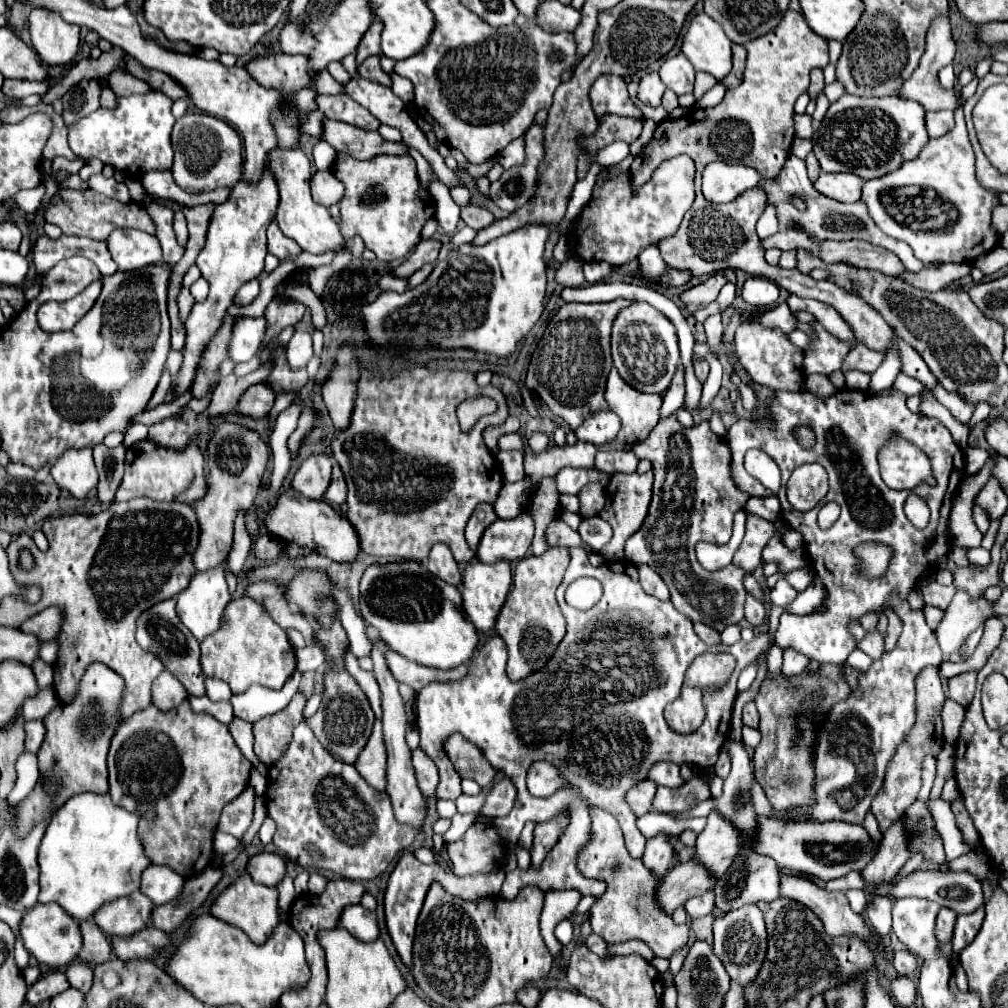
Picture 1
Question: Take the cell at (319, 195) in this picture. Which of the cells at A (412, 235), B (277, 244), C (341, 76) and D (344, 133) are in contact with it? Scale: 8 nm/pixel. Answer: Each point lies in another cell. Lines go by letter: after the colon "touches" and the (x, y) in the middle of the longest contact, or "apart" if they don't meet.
A: touches (341, 182)
B: apart
C: apart
D: apart

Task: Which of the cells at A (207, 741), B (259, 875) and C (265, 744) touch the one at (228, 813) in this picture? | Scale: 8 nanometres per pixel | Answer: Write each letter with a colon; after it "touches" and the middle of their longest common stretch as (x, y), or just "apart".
A: touches (227, 803)
B: apart
C: apart

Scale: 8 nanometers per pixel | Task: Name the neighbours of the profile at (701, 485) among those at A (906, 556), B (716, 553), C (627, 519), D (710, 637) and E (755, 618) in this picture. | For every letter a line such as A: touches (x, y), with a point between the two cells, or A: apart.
A: touches (731, 469)
B: touches (701, 565)
C: touches (645, 515)
D: touches (707, 625)
E: touches (744, 605)

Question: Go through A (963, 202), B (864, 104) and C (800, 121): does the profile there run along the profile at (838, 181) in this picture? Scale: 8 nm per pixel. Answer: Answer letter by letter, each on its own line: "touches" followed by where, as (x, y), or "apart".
A: touches (861, 189)
B: touches (844, 171)
C: apart

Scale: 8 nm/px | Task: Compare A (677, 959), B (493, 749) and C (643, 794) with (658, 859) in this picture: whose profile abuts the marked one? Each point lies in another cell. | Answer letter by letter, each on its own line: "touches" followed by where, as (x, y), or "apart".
A: apart
B: touches (644, 847)
C: apart

